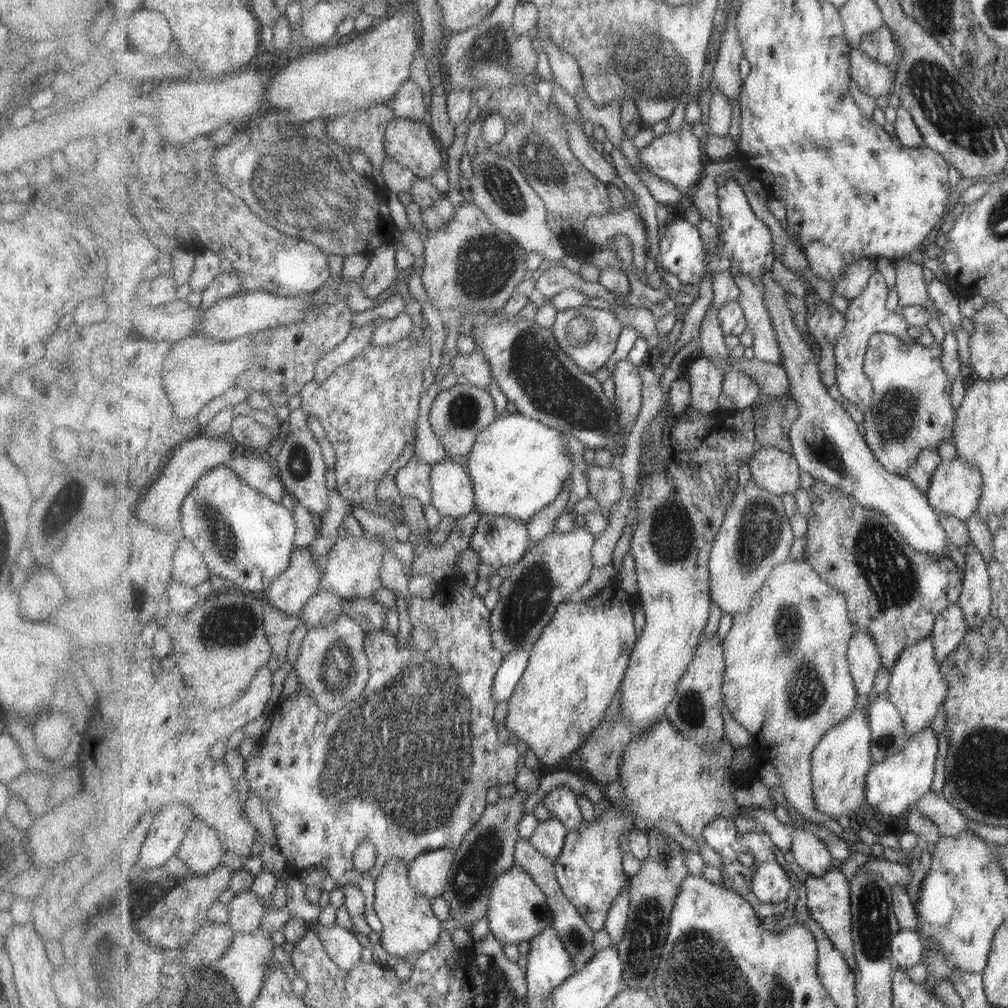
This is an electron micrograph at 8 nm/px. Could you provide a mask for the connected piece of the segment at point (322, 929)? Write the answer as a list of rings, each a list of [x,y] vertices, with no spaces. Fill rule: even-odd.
[[[315,921],[310,928],[315,928],[317,937],[322,941],[326,952],[334,962],[345,970],[354,970],[360,963],[363,944],[359,938],[343,926],[327,926],[322,921]]]

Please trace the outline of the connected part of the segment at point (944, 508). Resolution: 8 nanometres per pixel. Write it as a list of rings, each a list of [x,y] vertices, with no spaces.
[[[959,458],[944,462],[932,479],[932,484],[928,492],[931,506],[935,507],[938,514],[947,514],[955,516],[964,522],[969,521],[978,512],[979,503],[982,502],[983,495],[983,474],[977,466],[970,466],[964,460]]]

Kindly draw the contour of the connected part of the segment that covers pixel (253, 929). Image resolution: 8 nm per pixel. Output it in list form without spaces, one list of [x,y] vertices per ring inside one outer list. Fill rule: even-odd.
[[[245,891],[231,900],[228,923],[237,934],[248,936],[259,932],[265,914],[261,897],[253,891]]]

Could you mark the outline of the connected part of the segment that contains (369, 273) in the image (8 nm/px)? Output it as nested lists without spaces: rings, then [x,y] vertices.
[[[387,242],[369,254],[370,266],[361,277],[362,290],[371,299],[379,298],[381,292],[391,288],[399,269],[395,266],[395,247]]]

